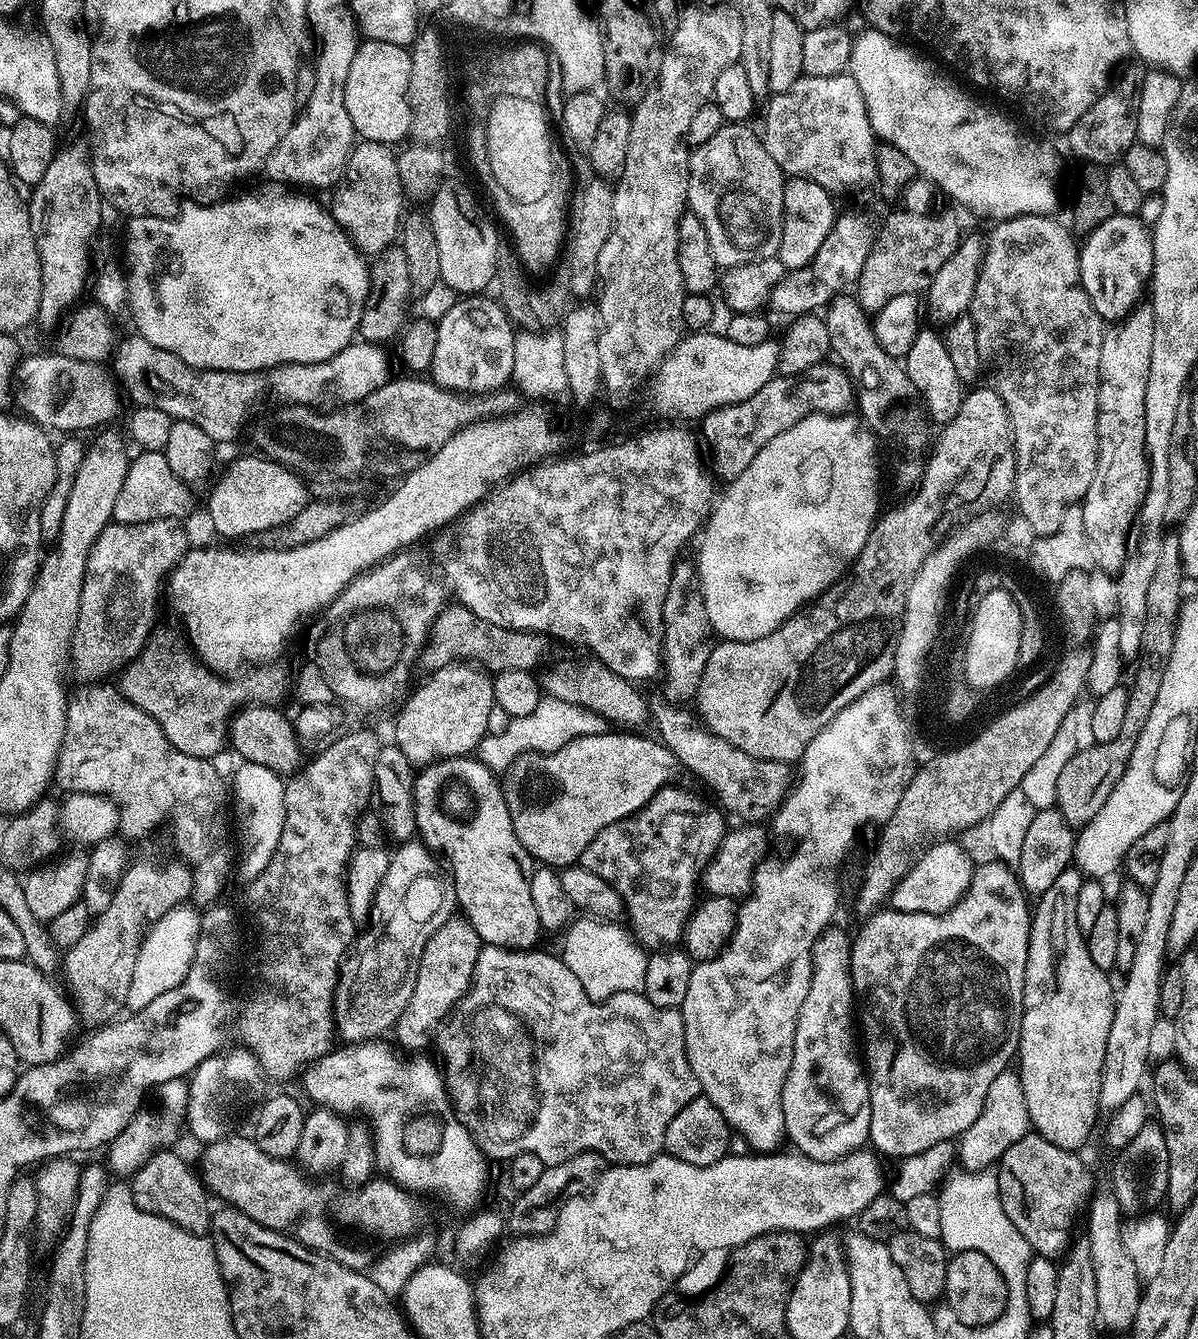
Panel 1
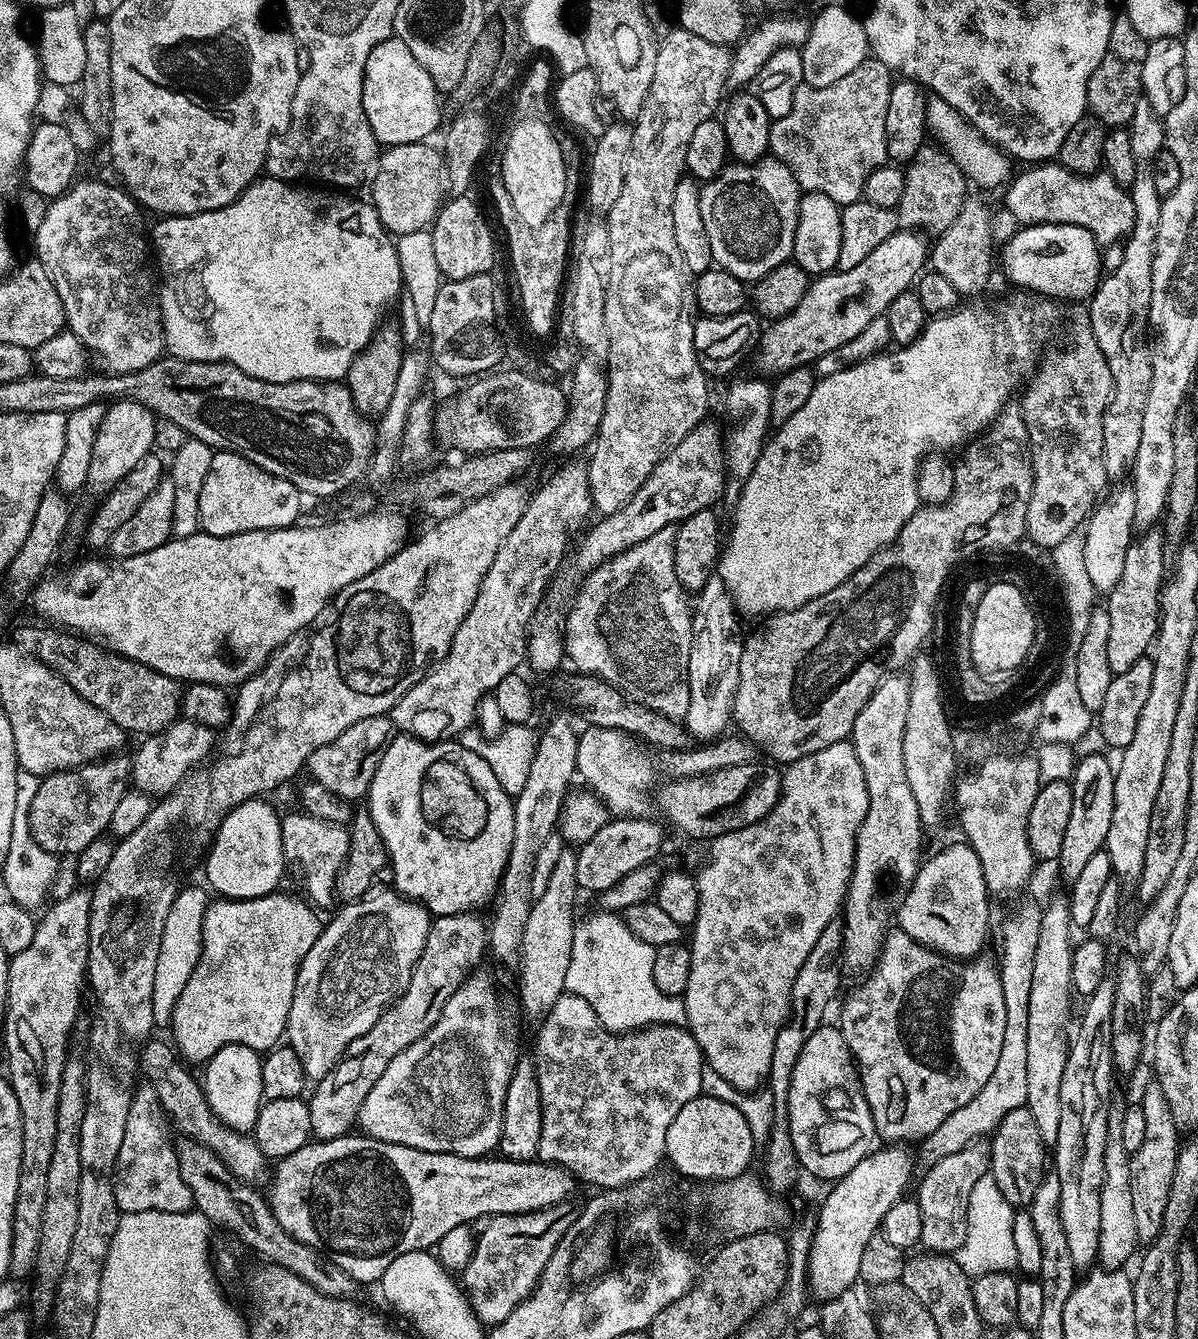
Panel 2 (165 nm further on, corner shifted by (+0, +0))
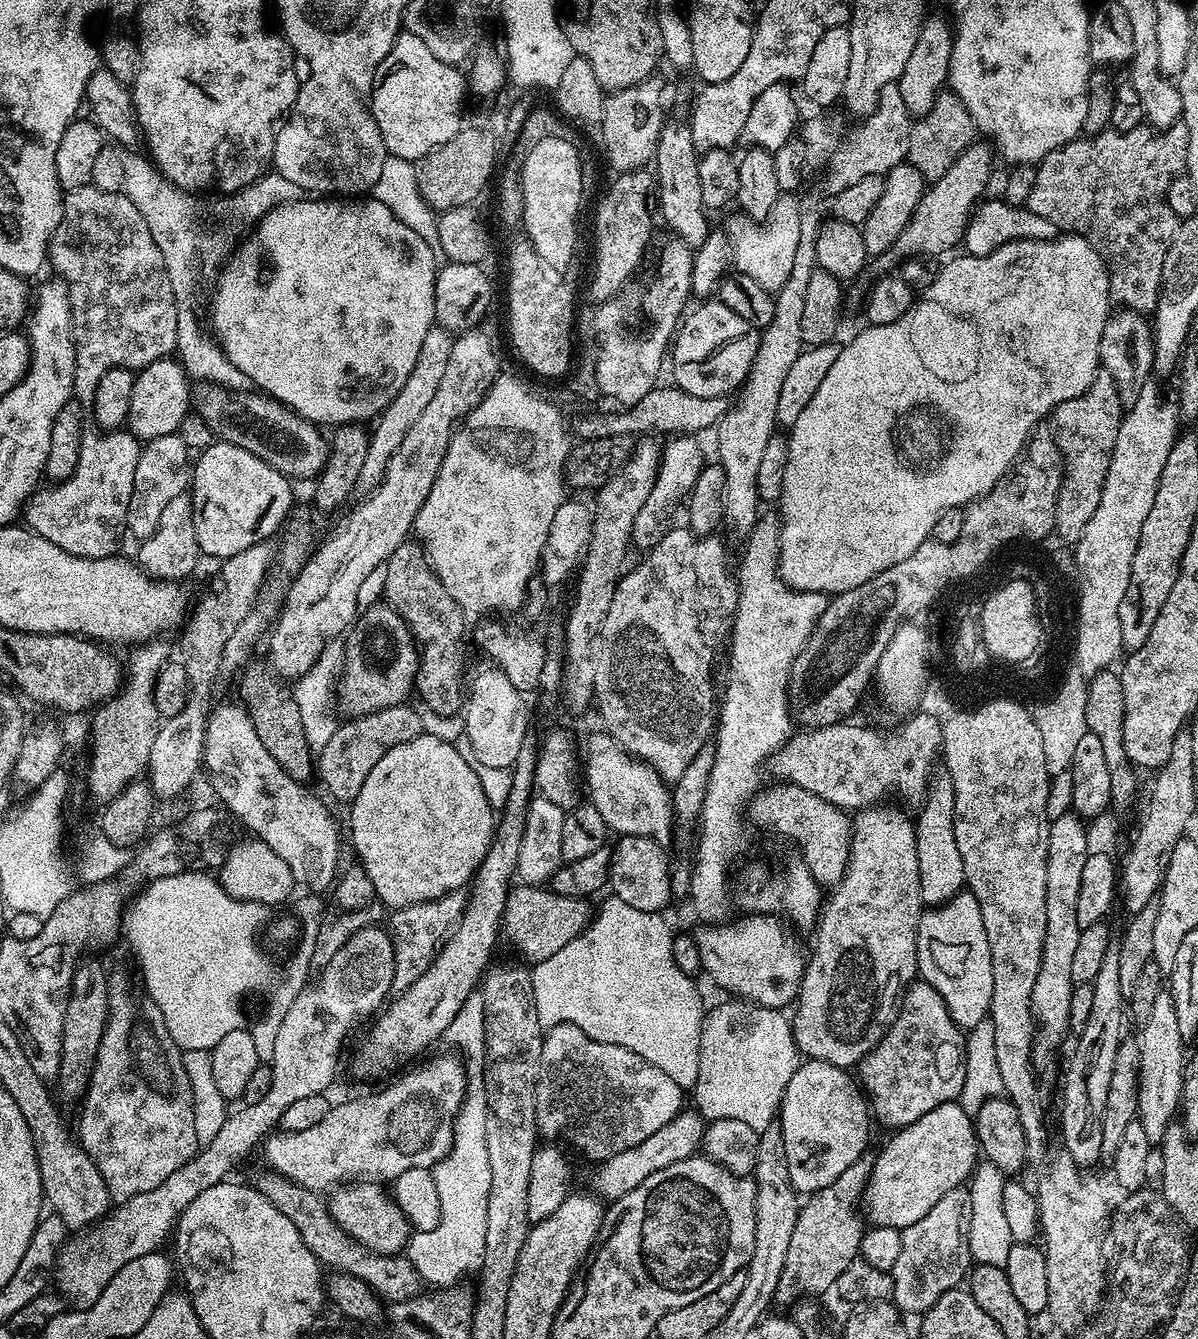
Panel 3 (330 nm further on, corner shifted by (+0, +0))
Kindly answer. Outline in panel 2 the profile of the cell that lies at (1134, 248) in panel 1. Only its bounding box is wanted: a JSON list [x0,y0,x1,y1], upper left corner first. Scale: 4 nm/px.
[998,224,1102,301]

